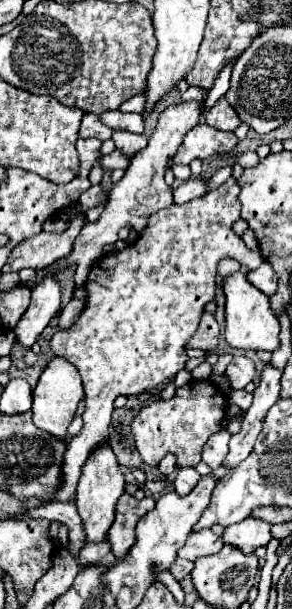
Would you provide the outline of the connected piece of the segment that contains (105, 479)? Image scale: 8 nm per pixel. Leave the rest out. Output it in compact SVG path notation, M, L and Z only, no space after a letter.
M103 444L103 448L95 452L95 456L91 456L91 460L87 460L87 464L83 466L83 474L77 486L77 494L75 494L75 504L83 520L83 532L87 536L87 544L91 542L97 544L97 542L107 540L107 532L115 520L115 504L119 496L123 494L123 490L125 490L125 478L119 470L117 458L111 452L109 444Z

